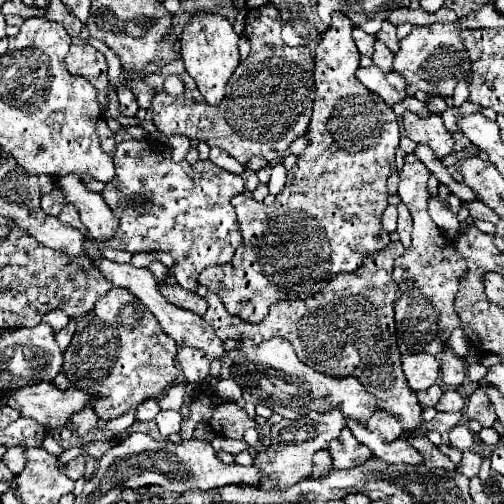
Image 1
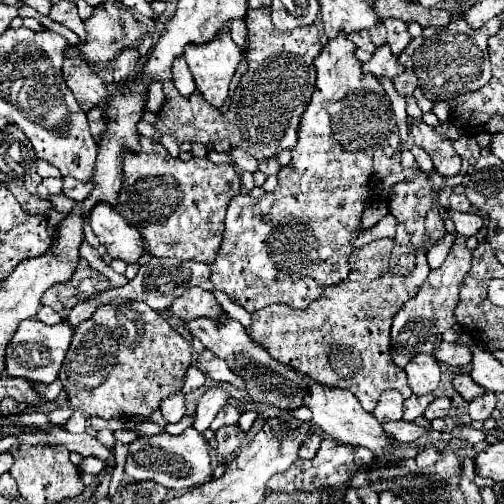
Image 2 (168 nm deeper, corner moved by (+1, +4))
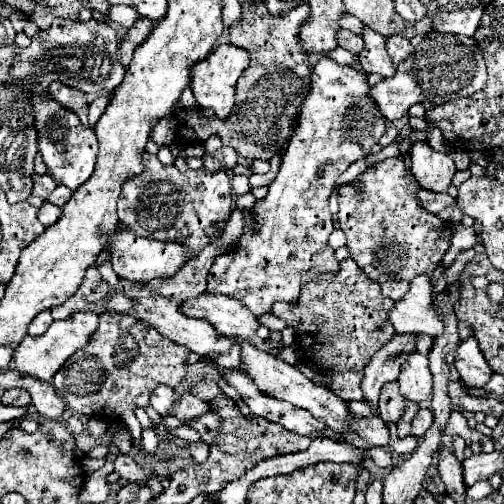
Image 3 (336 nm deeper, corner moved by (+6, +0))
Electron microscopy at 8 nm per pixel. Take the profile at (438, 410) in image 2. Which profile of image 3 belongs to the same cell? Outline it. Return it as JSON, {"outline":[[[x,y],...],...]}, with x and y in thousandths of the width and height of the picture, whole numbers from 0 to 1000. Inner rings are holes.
{"outline":[[[837,810],[825,825],[821,825],[821,833],[817,833],[817,853],[813,853],[813,861],[817,865],[841,865],[845,861],[845,853],[857,845],[857,817],[849,813],[849,810]]]}

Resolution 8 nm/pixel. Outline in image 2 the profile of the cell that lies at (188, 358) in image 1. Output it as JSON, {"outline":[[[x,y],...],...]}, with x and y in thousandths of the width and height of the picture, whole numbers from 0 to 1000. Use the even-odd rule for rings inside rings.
{"outline":[[[403,694],[399,702],[391,702],[391,714],[387,714],[387,718],[391,718],[391,730],[395,730],[403,742],[411,742],[415,750],[435,754],[435,758],[454,758],[454,762],[462,762],[466,770],[486,774],[482,754],[478,754],[474,746],[466,746],[466,742],[454,734],[454,726],[450,726],[435,706],[427,706],[423,698]]]}

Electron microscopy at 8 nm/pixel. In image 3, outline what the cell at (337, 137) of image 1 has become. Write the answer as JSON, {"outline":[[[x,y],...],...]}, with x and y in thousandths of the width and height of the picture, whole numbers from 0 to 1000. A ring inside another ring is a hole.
{"outline":[[[643,111],[623,135],[619,135],[619,175],[611,194],[599,206],[599,222],[591,230],[591,254],[587,266],[579,270],[563,310],[560,310],[560,329],[548,349],[548,357],[536,365],[532,389],[516,401],[508,401],[508,429],[516,456],[500,456],[492,444],[476,468],[472,492],[460,504],[433,508],[417,532],[413,544],[413,571],[409,579],[425,583],[448,583],[500,615],[500,623],[520,627],[540,619],[544,599],[587,599],[595,575],[603,563],[619,560],[623,552],[647,544],[647,540],[667,540],[671,536],[671,516],[663,508],[663,492],[651,484],[651,468],[663,456],[659,425],[651,413],[651,393],[663,377],[667,353],[706,317],[718,317],[734,306],[738,290],[750,286],[754,270],[766,262],[766,238],[730,194],[730,163],[726,147],[698,131],[675,131],[651,111]],[[647,325],[647,337],[631,349],[635,329]]]}

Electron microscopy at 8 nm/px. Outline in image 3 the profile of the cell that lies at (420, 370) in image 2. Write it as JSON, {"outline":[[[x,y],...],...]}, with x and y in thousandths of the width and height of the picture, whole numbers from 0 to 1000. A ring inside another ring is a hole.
{"outline":[[[817,698],[790,746],[794,782],[817,798],[845,798],[857,782],[857,742],[849,734],[849,710]]]}

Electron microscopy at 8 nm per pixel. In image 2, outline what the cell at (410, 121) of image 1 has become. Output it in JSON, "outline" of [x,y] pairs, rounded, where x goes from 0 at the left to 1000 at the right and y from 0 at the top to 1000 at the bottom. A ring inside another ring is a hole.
{"outline":[[[819,238],[815,266],[823,286],[843,294],[843,302],[855,310],[863,337],[879,349],[903,349],[915,333],[915,313],[899,294],[899,278],[879,274],[863,254],[847,250],[839,238]]]}

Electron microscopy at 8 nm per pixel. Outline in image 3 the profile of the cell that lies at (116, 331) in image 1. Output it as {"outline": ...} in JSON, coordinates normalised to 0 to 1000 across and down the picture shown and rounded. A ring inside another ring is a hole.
{"outline":[[[206,619],[175,683],[127,718],[103,750],[103,762],[147,821],[190,825],[206,837],[238,833],[258,849],[262,865],[278,869],[282,845],[266,825],[266,810],[290,810],[302,774],[317,762],[353,770],[369,746],[373,702],[373,690],[325,671],[310,651],[278,639],[262,623]]]}

